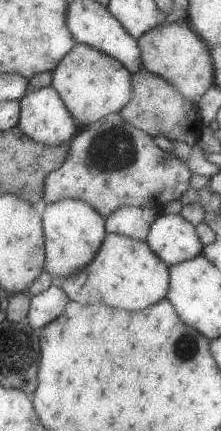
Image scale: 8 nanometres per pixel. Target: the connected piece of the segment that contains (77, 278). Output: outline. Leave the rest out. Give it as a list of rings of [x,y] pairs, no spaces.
[[[107,232],[96,257],[78,273],[67,278],[54,278],[54,285],[62,288],[70,300],[84,304],[106,304],[119,310],[142,311],[167,297],[169,290],[169,265],[164,263],[149,246],[149,243]]]

